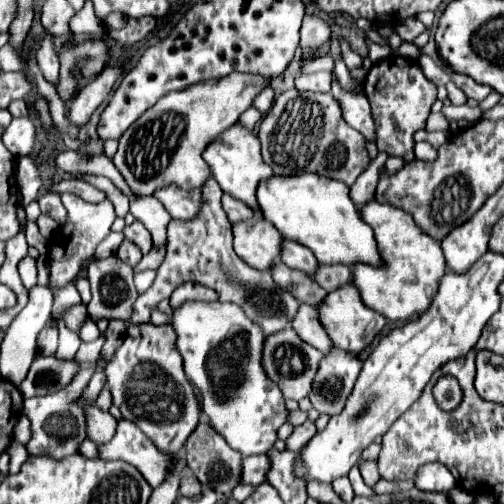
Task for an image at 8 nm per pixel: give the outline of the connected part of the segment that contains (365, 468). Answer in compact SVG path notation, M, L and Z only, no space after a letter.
M376 460L360 462L360 472L362 472L362 476L370 476L370 478L366 478L366 480L364 480L368 488L372 488L372 486L380 480L380 474L378 474L378 468L376 468Z

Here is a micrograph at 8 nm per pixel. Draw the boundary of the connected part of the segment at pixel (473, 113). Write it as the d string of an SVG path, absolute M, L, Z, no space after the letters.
M451 104L444 105L441 113L444 114L447 119L453 119L456 121L465 119L468 120L471 124L478 121L483 114L480 108L471 108L467 104L462 106L453 106Z

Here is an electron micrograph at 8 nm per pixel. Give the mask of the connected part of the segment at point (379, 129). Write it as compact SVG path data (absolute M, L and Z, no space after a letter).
M388 56L374 64L362 84L364 94L372 106L372 118L376 128L376 146L388 156L402 157L406 162L415 159L414 132L426 127L432 104L437 100L434 86L420 70L420 66L402 56Z

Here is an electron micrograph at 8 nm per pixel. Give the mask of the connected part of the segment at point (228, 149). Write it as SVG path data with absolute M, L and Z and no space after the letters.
M234 124L232 128L228 128L222 136L218 136L206 150L204 150L204 160L210 164L212 168L212 176L216 178L216 182L220 184L222 192L242 200L244 204L248 204L250 208L254 208L256 216L262 216L260 206L256 206L256 188L262 180L270 180L274 176L272 168L268 164L264 164L262 154L260 154L260 140L246 130L240 124Z

